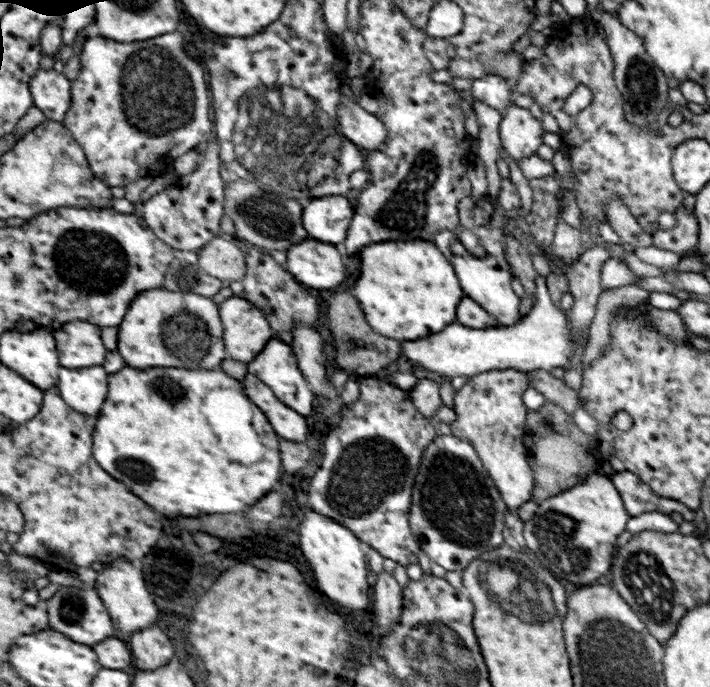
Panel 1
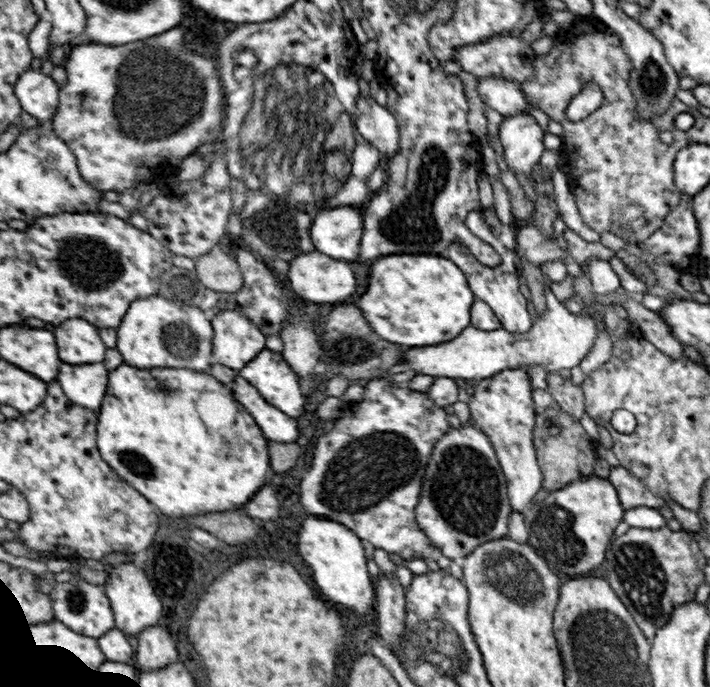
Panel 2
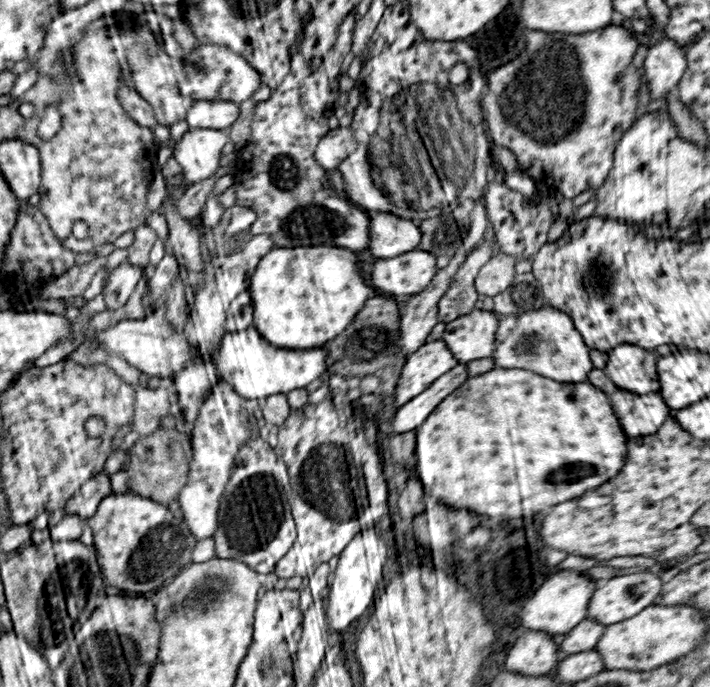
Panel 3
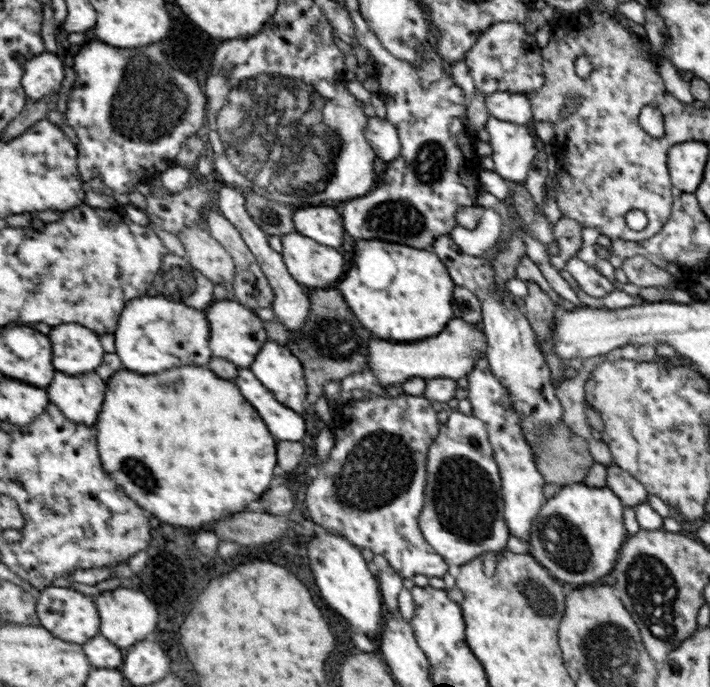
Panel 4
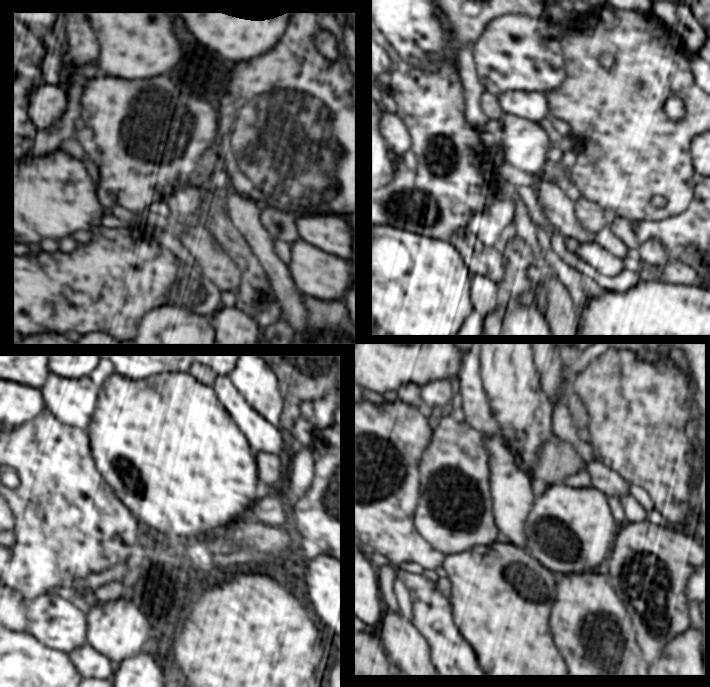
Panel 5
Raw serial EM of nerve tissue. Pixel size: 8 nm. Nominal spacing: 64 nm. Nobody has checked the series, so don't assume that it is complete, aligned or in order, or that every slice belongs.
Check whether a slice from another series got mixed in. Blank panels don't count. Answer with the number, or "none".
none

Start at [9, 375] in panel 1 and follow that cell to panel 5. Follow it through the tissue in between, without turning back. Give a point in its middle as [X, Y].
[4, 400]

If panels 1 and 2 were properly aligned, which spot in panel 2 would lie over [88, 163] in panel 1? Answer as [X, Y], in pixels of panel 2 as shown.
[82, 168]

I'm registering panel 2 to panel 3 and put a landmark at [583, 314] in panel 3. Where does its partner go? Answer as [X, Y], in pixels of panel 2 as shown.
[113, 298]

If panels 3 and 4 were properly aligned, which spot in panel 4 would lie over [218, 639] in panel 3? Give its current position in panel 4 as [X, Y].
[504, 637]

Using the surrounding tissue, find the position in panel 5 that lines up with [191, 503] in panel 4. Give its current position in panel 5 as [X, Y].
[180, 509]

